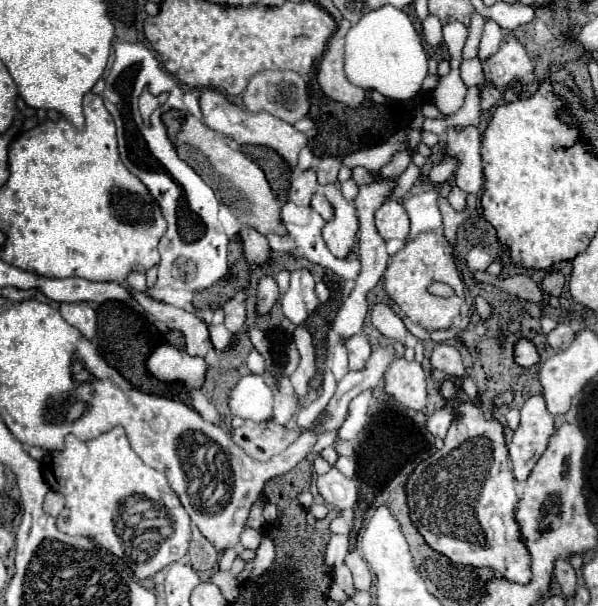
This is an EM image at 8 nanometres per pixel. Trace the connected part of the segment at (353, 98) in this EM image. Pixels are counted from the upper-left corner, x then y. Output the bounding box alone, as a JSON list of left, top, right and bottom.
[317,19,365,107]

